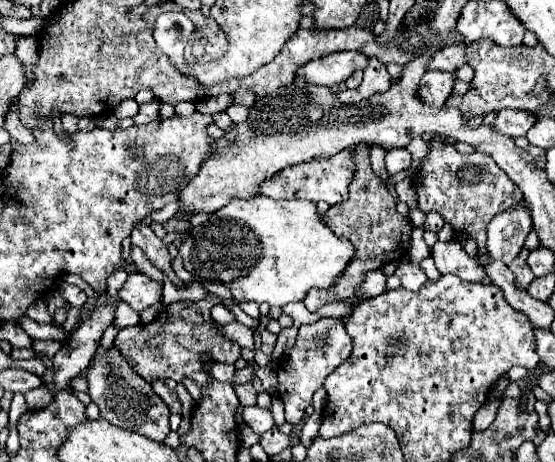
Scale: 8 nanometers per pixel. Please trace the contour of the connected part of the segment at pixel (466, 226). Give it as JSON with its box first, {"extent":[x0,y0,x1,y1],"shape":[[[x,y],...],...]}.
{"extent":[413,142,523,264],"shape":[[[439,142],[431,146],[427,162],[423,162],[423,168],[419,170],[417,178],[413,178],[413,186],[417,190],[419,210],[441,212],[445,222],[449,222],[457,234],[469,236],[477,242],[481,250],[479,264],[487,262],[485,232],[489,220],[497,212],[513,210],[519,202],[523,202],[523,194],[519,192],[517,184],[513,184],[513,180],[505,172],[501,172],[501,168],[491,160],[491,156],[481,152],[459,154],[453,146],[443,146]]]}

